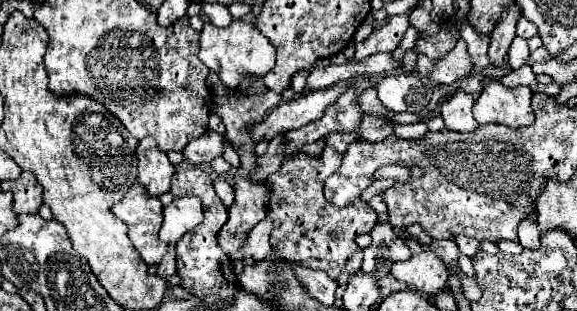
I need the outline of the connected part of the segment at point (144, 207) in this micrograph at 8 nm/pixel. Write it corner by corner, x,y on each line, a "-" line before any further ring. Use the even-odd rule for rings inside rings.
134,183
126,197
114,205
114,215
128,225
128,237
146,265
158,265
168,245
158,239
162,225
162,203
150,197
142,183

